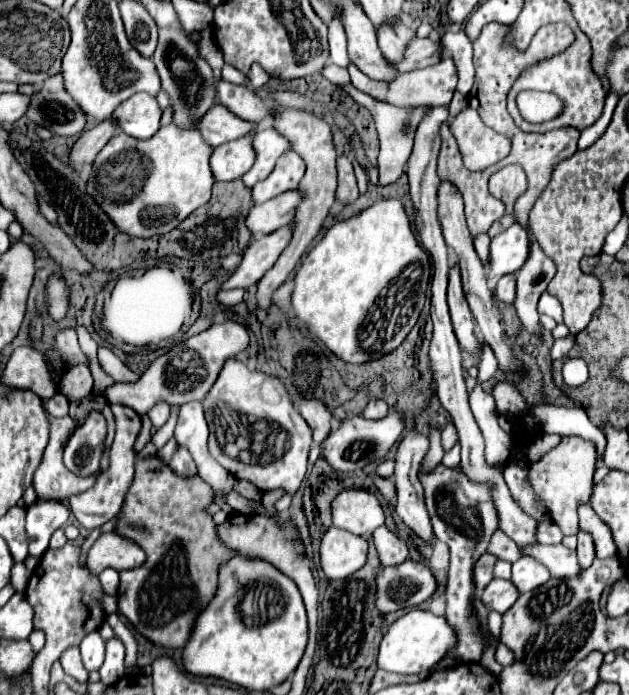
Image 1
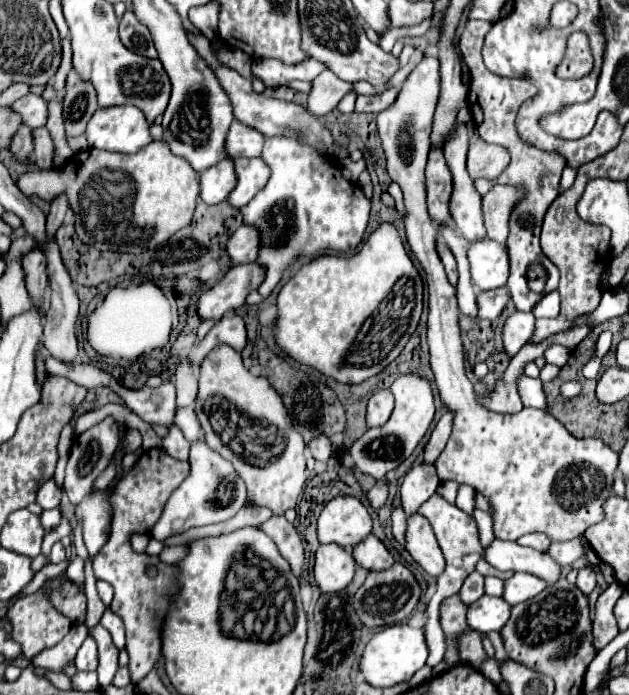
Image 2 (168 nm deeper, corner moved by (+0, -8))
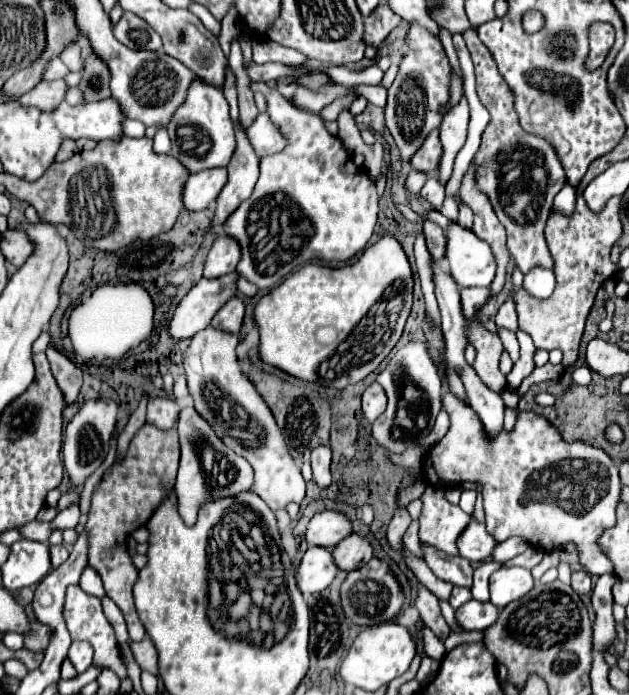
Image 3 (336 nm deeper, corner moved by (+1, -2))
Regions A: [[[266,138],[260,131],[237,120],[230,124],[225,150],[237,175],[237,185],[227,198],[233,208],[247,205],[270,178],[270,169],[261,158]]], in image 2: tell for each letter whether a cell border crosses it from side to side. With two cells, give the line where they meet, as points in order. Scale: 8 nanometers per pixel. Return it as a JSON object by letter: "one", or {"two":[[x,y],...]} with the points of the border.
{"A":{"two":[[260,157],[240,156],[231,158]]}}

